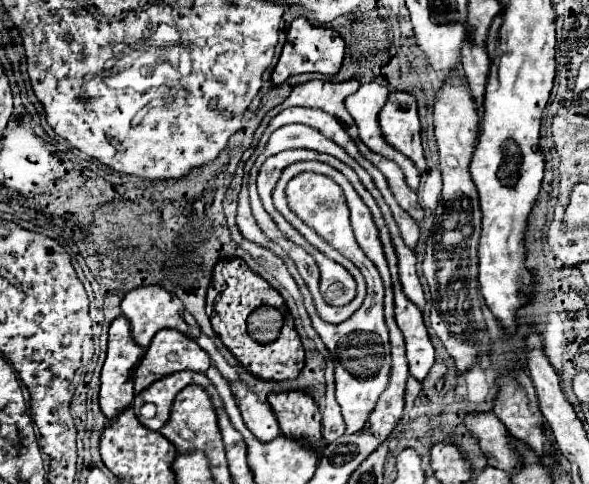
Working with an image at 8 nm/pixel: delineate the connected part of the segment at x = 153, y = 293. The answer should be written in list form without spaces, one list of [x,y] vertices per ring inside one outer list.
[[[144,285],[144,287],[136,287],[134,291],[130,291],[130,293],[122,299],[122,313],[128,317],[130,327],[132,327],[132,337],[134,337],[134,341],[136,341],[140,347],[146,349],[146,347],[150,345],[152,337],[154,337],[160,329],[178,329],[178,331],[182,331],[184,335],[192,337],[202,349],[208,351],[212,363],[220,369],[220,373],[222,373],[228,381],[232,381],[232,383],[242,381],[240,375],[238,375],[238,371],[226,363],[226,359],[220,355],[220,351],[216,349],[216,345],[210,341],[210,337],[206,337],[206,335],[200,331],[198,323],[196,323],[194,317],[184,309],[182,301],[178,301],[178,297],[174,297],[172,293],[168,293],[168,291],[162,289],[160,285]]]

